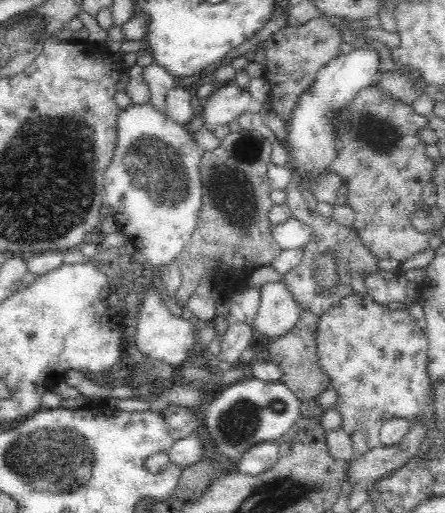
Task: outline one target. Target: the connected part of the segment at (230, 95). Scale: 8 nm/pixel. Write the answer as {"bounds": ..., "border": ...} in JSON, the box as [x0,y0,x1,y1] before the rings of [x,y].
{"bounds":[203,82,251,132],"border":[[[233,82],[215,89],[203,101],[203,124],[213,132],[217,126],[228,125],[249,110],[251,91]]]}

